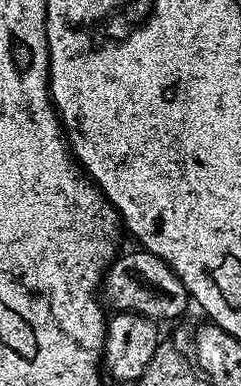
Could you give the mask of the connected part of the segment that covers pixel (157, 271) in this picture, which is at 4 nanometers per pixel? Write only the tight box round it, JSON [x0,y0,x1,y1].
[103,249,191,321]

